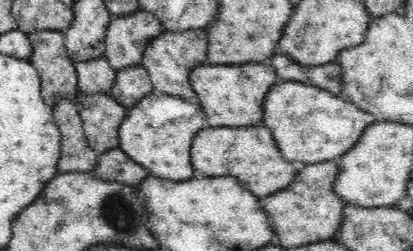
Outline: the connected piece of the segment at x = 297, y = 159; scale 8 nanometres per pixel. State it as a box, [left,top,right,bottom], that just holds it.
[261,80,376,164]

